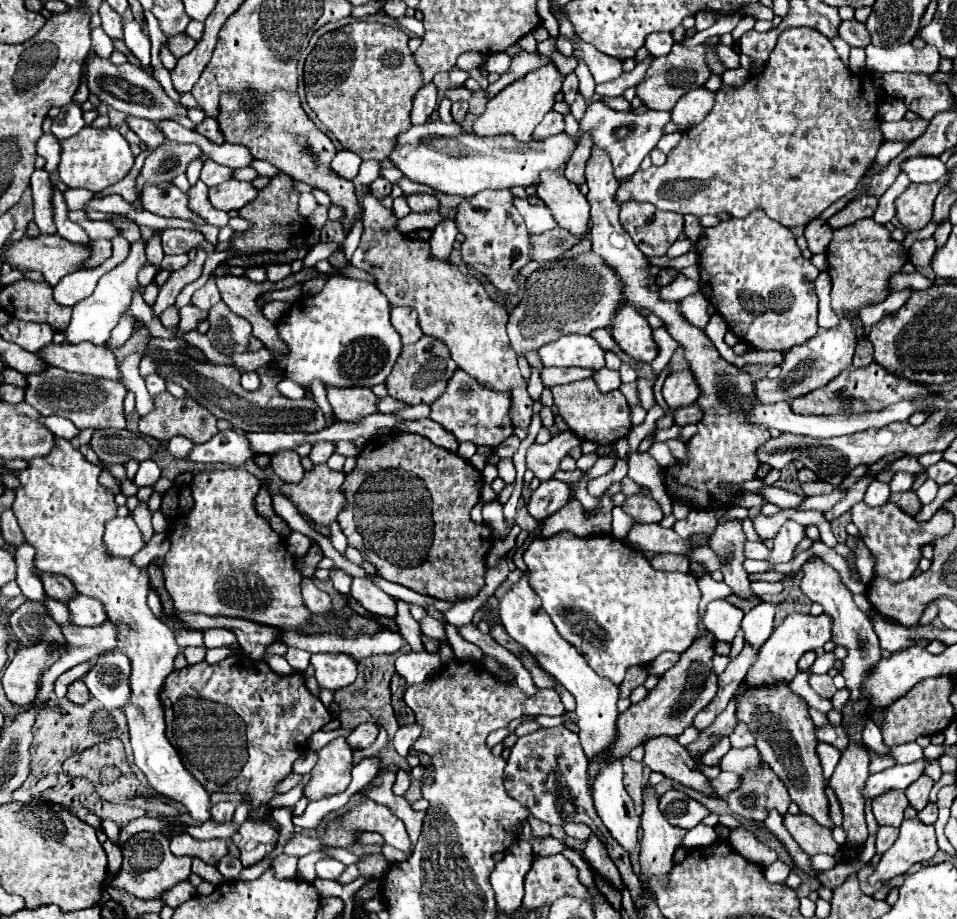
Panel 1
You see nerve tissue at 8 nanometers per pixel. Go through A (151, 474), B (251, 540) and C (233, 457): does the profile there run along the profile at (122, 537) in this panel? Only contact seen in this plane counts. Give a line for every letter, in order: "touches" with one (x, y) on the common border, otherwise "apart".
A: apart
B: apart
C: apart

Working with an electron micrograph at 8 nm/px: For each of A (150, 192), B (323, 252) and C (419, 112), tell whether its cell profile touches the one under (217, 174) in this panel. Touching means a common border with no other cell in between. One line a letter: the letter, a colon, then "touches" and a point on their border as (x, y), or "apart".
A: apart
B: apart
C: apart

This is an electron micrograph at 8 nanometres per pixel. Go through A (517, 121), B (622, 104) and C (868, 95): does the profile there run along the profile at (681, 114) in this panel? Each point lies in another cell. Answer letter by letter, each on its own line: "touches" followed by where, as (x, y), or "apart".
A: apart
B: apart
C: touches (706, 115)

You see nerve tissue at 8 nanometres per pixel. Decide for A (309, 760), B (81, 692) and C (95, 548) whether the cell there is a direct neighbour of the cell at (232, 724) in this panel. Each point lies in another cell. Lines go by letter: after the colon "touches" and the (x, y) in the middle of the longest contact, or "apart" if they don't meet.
A: touches (297, 758)
B: apart
C: touches (171, 743)

